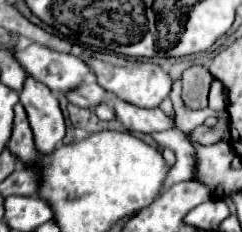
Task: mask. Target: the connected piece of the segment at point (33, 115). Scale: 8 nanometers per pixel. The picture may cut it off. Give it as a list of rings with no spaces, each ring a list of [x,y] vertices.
[[[29,76],[25,78],[19,98],[27,108],[29,124],[35,134],[37,154],[51,154],[65,138],[65,118],[57,98],[53,92],[49,92],[49,88],[45,88],[45,84],[37,84],[37,80],[29,80]]]

